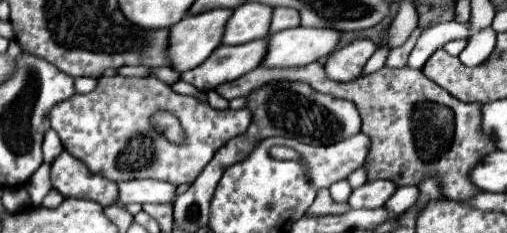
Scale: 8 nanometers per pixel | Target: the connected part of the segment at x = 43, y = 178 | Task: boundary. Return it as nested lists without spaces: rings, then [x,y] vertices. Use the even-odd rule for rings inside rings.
[[[42,163],[38,167],[38,171],[26,183],[26,189],[28,189],[30,197],[32,197],[32,203],[42,203],[42,199],[52,189],[52,185],[50,185],[50,163]]]

